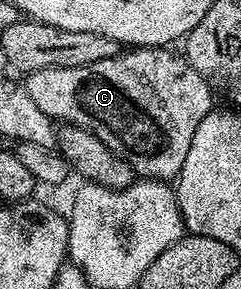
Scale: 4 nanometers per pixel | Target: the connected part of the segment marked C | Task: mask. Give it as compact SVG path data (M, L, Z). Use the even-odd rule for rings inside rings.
M132 47L110 59L98 59L98 63L90 63L86 67L46 67L42 71L34 71L23 78L22 84L30 95L30 99L34 99L34 104L47 117L52 118L53 122L77 125L90 131L98 139L102 139L102 143L106 143L106 147L110 147L110 151L114 151L114 155L118 155L126 163L130 163L137 178L168 183L182 171L182 163L186 163L186 155L190 152L190 142L194 139L194 131L198 131L198 123L202 123L202 119L206 119L206 115L214 108L212 86L206 83L206 79L202 75L198 75L198 71L194 71L192 64L179 52L176 54L171 53L172 51L168 47Z

